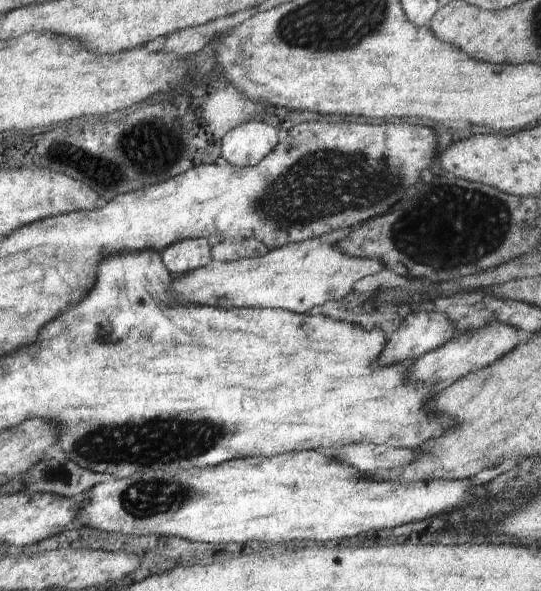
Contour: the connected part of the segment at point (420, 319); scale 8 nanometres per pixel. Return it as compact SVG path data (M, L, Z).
M412 310L401 320L399 327L393 331L391 337L386 340L385 347L381 351L377 363L379 363L379 367L385 367L385 365L391 365L391 363L412 362L425 355L425 353L433 351L435 347L441 347L443 343L447 343L456 334L455 325L451 323L451 319L447 317L446 313L434 310Z

